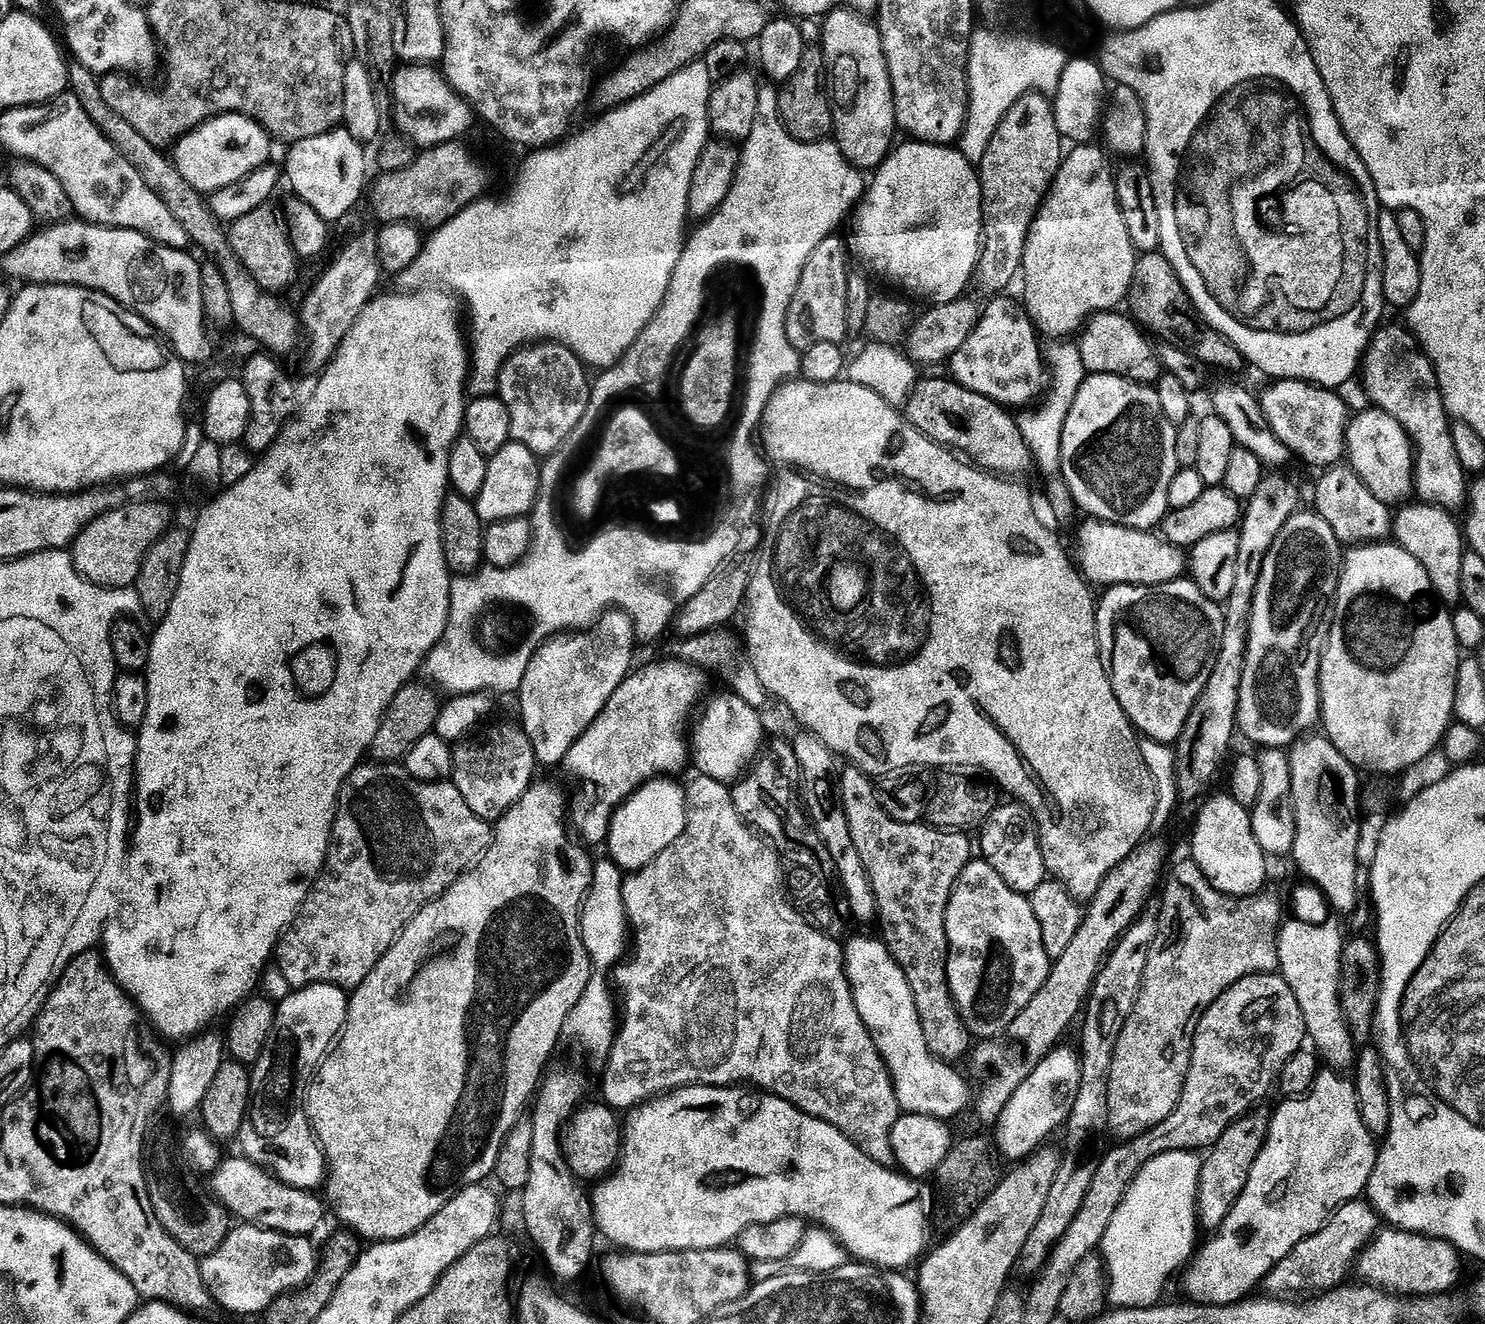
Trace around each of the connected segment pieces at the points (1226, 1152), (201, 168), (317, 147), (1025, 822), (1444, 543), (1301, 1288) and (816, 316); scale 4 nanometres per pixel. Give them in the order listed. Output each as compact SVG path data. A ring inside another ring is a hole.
M1249 1114L1235 1120L1226 1130L1226 1134L1222 1134L1222 1138L1218 1138L1218 1142L1207 1149L1200 1165L1200 1187L1194 1201L1198 1209L1199 1227L1201 1224L1209 1230L1219 1228L1221 1222L1230 1214L1232 1203L1242 1194L1257 1154L1264 1145L1267 1131L1265 1117L1256 1115Z
M230 113L215 116L197 125L191 132L176 140L174 147L176 153L171 153L170 159L176 165L178 174L182 174L182 178L186 178L186 182L190 182L194 190L215 194L223 188L234 186L260 165L267 163L274 144L252 116Z
M339 128L316 138L302 139L291 145L288 152L286 166L284 165L285 179L289 180L295 191L293 192L295 197L312 207L326 223L335 224L357 204L366 182L368 166L364 154L365 147L360 145L348 131Z
M1016 802L997 803L995 810L984 819L978 829L980 852L985 864L996 871L997 876L1015 892L1030 894L1038 890L1049 879L1048 867L1044 865L1044 855L1040 849L1040 834L1031 811Z
M1415 502L1394 516L1394 540L1406 549L1418 562L1422 562L1422 570L1430 574L1430 582L1439 599L1445 605L1456 606L1461 603L1460 570L1462 558L1466 551L1466 541L1462 535L1458 520L1451 511L1435 504ZM1396 532L1396 536L1395 536Z
M1357 1201L1343 1204L1332 1213L1331 1220L1324 1227L1298 1242L1298 1246L1294 1246L1294 1250L1290 1250L1290 1254L1286 1254L1286 1258L1274 1266L1274 1270L1263 1282L1263 1291L1268 1291L1265 1293L1272 1298L1300 1298L1303 1292L1323 1294L1337 1287L1339 1280L1336 1279L1348 1262L1350 1264L1378 1232L1377 1217L1361 1204Z
M833 234L822 238L818 246L814 246L814 254L806 258L806 266L802 270L802 278L798 278L798 290L794 290L794 298L790 302L786 333L788 341L797 350L803 350L816 342L834 342L843 345L850 333L848 323L848 273L850 252Z

